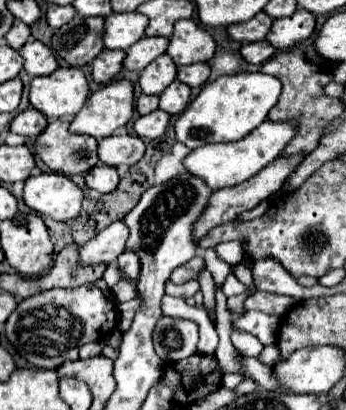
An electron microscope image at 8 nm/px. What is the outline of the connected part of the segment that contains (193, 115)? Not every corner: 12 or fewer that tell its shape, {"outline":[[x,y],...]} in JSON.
{"outline":[[266,73],[220,75],[174,123],[188,149],[244,139],[276,105]]}

